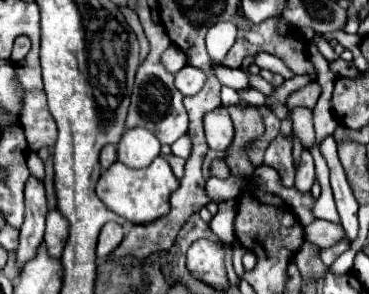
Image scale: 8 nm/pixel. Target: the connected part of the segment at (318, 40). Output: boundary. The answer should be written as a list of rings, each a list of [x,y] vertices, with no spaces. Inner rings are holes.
[[[316,33],[316,35],[312,37],[312,41],[310,41],[310,43],[314,43],[314,45],[318,47],[318,51],[320,51],[320,53],[322,53],[322,55],[324,55],[328,61],[332,61],[332,59],[338,59],[338,55],[332,51],[330,43],[328,43],[328,41],[326,41],[322,35],[318,35],[318,33]]]

